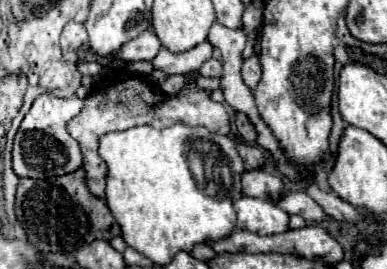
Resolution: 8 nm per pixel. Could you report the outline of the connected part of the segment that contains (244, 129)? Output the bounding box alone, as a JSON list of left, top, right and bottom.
[236,114,258,144]

